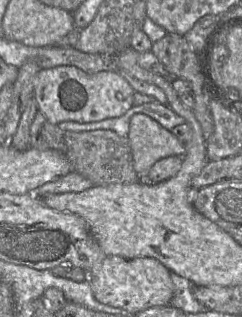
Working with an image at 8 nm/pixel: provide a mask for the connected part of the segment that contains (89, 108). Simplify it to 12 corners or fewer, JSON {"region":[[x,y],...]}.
{"region":[[41,69],[38,110],[52,124],[124,115],[135,90],[118,71]]}

